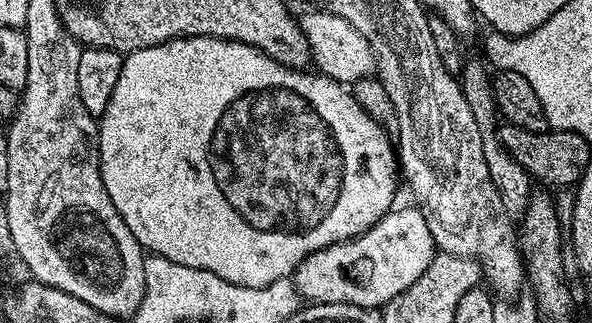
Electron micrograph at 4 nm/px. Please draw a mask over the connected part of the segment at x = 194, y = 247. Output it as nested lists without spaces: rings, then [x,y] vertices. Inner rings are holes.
[[[177,37],[174,41],[164,41],[162,45],[140,49],[125,57],[123,71],[119,71],[119,83],[115,83],[115,91],[111,91],[111,103],[107,103],[107,111],[99,119],[99,128],[95,140],[97,142],[97,153],[101,157],[103,187],[107,187],[107,195],[111,195],[111,203],[115,207],[115,211],[119,211],[123,223],[133,232],[135,239],[141,244],[142,250],[158,257],[166,257],[166,259],[176,265],[211,271],[215,275],[219,275],[219,279],[223,279],[232,285],[238,285],[239,287],[267,287],[276,281],[284,281],[290,275],[296,273],[297,266],[315,251],[326,249],[328,245],[337,245],[340,241],[350,241],[352,237],[365,233],[380,217],[384,217],[386,213],[394,208],[393,196],[397,193],[397,181],[399,185],[399,158],[395,152],[394,142],[382,129],[381,124],[353,98],[352,92],[346,86],[339,81],[331,80],[320,72],[309,72],[299,69],[288,69],[286,65],[281,65],[275,59],[271,59],[261,49],[251,47],[242,41],[224,41],[221,37]]]

